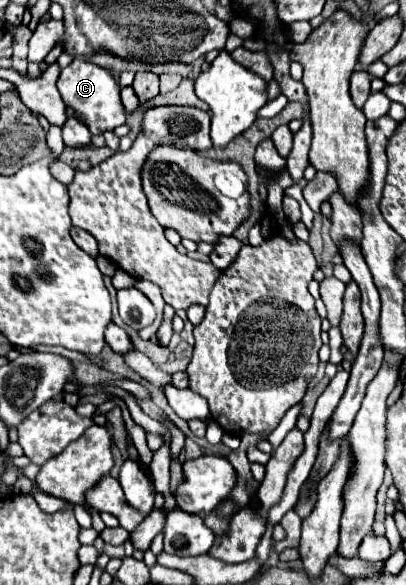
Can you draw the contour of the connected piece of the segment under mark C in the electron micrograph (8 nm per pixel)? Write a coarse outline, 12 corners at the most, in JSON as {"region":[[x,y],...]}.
{"region":[[73,59],[57,89],[93,135],[125,123],[119,85]]}

